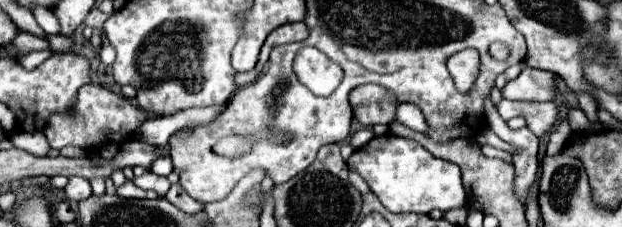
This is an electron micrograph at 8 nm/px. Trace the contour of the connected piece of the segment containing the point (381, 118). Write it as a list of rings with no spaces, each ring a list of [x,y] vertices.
[[[360,85],[350,93],[350,105],[354,117],[364,125],[390,125],[396,115],[398,99],[382,85]]]

